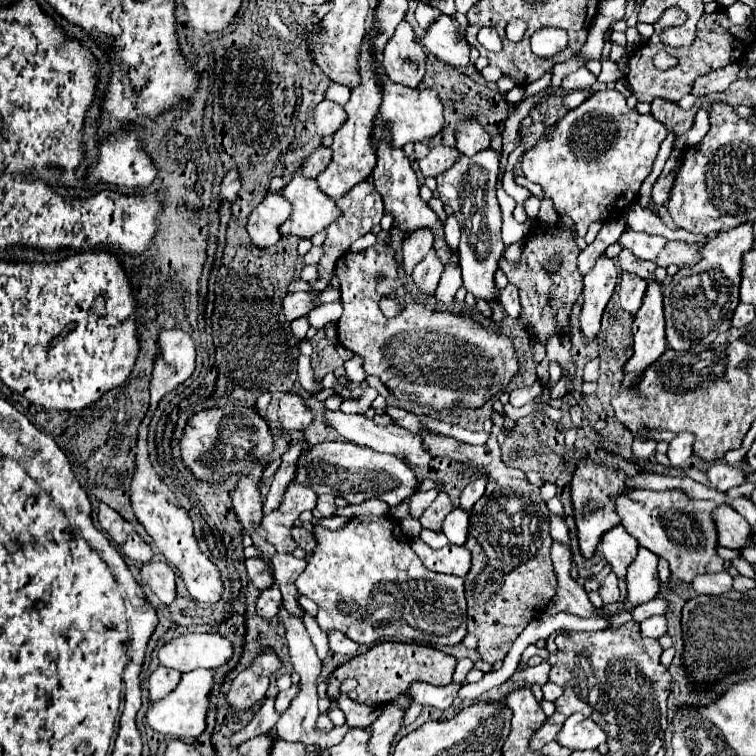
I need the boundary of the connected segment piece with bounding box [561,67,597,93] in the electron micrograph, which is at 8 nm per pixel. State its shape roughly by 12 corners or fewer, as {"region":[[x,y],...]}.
{"region":[[585,69],[563,79],[563,91],[589,89],[597,79]]}

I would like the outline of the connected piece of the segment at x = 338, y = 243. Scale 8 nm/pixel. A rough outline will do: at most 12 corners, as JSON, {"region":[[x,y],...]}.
{"region":[[359,183],[341,197],[341,219],[327,227],[321,279],[355,239],[383,217],[373,183]]}

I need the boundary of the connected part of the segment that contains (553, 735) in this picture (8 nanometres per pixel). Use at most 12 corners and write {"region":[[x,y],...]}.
{"region":[[545,723],[531,739],[533,749],[555,741],[561,725]]}

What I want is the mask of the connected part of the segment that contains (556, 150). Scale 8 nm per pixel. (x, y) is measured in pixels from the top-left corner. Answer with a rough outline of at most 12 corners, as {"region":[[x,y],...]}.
{"region":[[597,91],[521,159],[585,237],[623,215],[669,129]]}

